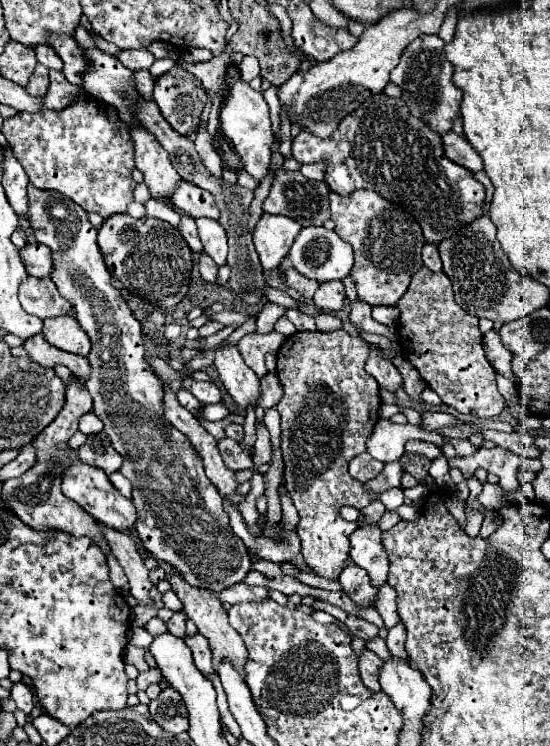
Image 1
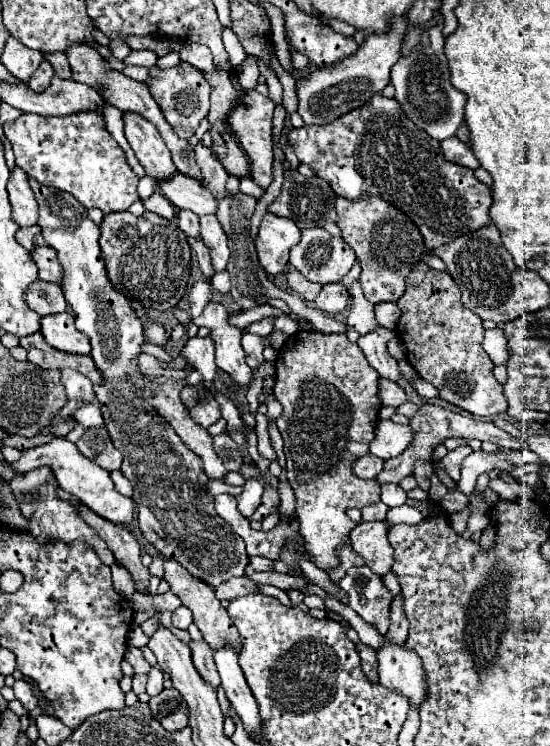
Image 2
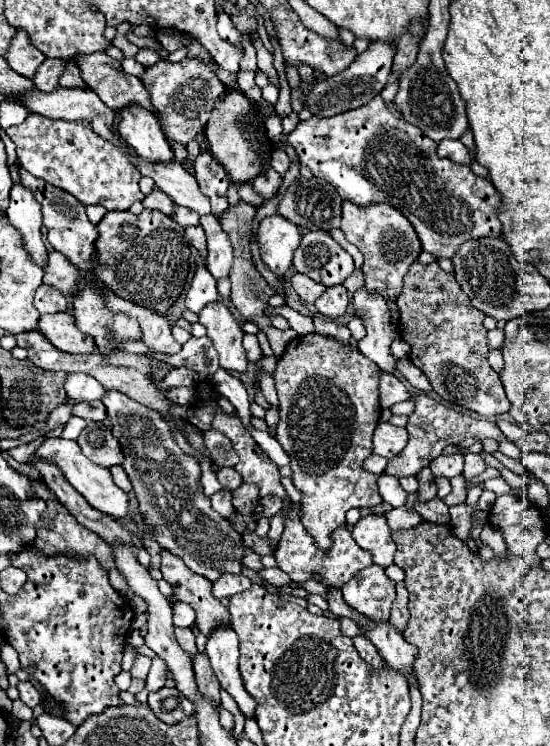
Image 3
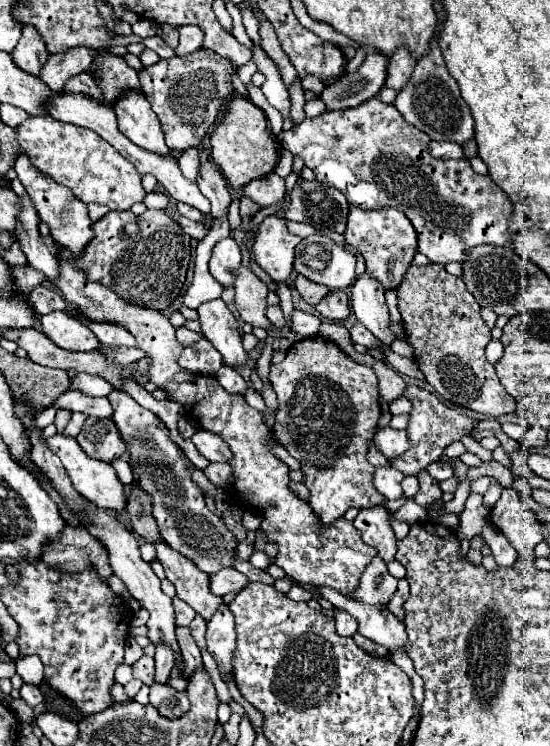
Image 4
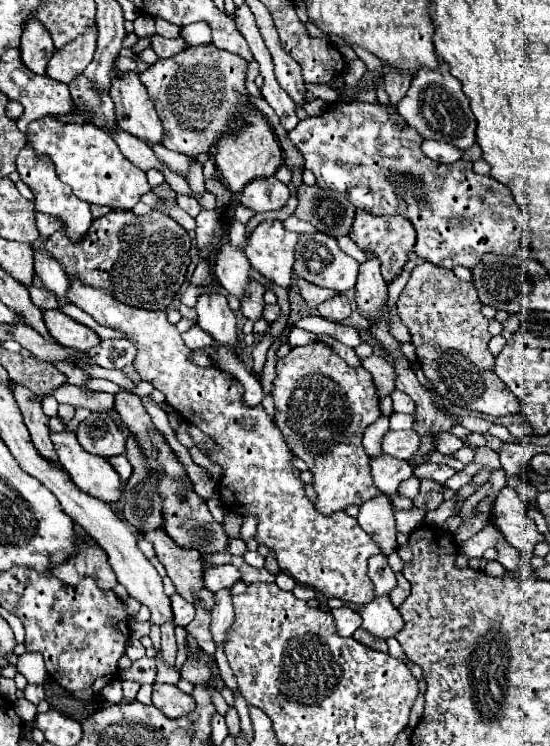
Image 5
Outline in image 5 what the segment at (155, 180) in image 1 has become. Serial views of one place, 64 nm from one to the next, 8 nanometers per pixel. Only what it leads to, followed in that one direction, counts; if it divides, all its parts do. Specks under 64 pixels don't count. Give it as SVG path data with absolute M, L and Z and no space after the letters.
M138 72L112 76L110 98L116 106L118 128L146 142L162 142L162 122Z

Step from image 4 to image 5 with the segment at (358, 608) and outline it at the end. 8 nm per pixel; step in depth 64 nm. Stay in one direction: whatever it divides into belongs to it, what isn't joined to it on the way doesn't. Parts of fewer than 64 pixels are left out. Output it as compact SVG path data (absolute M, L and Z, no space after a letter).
M380 596L372 600L358 614L362 616L362 628L384 640L396 636L396 632L404 626L404 620L398 608L392 604L390 596Z

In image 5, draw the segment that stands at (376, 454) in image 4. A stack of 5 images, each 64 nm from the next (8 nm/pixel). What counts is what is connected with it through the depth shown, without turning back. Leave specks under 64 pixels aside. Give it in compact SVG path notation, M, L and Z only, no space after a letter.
M380 416L374 424L370 424L364 432L364 448L366 448L366 454L368 456L376 456L380 452L380 440L384 438L384 434L388 432L389 418L386 416Z

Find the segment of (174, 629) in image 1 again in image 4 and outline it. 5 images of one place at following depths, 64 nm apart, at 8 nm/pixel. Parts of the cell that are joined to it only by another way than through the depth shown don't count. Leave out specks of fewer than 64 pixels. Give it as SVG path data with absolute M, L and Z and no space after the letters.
M174 596L174 610L176 610L176 626L188 626L196 616L196 612L178 596Z

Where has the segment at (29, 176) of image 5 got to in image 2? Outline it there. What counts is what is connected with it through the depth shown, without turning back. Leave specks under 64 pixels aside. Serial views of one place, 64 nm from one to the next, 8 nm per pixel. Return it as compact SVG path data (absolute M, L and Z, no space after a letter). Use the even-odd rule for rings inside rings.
M32 178L28 182L30 182L30 188L34 190L38 206L40 206L40 220L38 222L42 226L44 240L58 252L60 264L64 266L62 292L66 296L66 302L72 306L72 312L74 312L74 318L76 318L76 328L90 338L92 358L94 358L98 370L104 374L104 380L106 380L104 386L94 384L96 400L100 402L100 410L102 410L102 416L104 416L104 422L106 422L106 428L110 432L110 438L112 438L114 446L124 454L124 462L122 462L120 470L134 486L134 496L132 498L138 504L140 530L144 532L146 540L162 556L178 560L192 576L204 580L212 588L230 580L232 576L242 576L244 568L248 564L244 540L232 530L230 524L226 524L224 518L220 518L216 514L214 504L212 504L212 496L206 492L206 480L208 478L206 478L204 468L200 464L200 456L196 456L192 450L188 450L186 444L182 442L182 438L172 430L172 426L168 422L164 422L154 412L154 409L152 410L152 407L144 404L142 395L137 394L131 388L133 384L138 385L139 389L144 386L144 375L137 364L140 344L144 342L142 324L132 314L130 302L124 296L120 296L110 286L110 282L106 278L106 268L104 268L104 260L100 256L100 246L98 246L98 238L100 238L98 226L92 220L88 220L86 208L74 196L70 196L68 192L48 188L48 186L40 184L38 180L32 180ZM125 375L134 377L133 382L130 382L131 384L126 382Z

